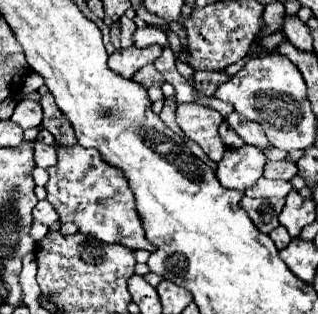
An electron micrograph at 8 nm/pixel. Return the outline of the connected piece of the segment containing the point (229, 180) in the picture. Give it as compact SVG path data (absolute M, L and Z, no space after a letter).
M244 145L240 149L228 149L218 163L216 177L226 189L244 191L254 181L258 181L264 173L266 155L252 145Z

